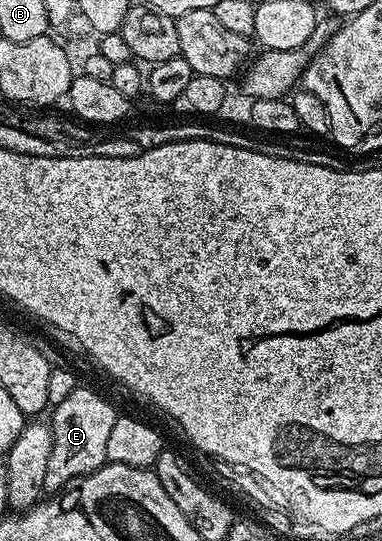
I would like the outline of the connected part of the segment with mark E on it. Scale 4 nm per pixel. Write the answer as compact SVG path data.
M78 386L60 404L51 409L52 449L50 462L46 465L45 489L56 494L65 486L81 476L89 476L103 464L109 463L106 458L106 441L110 438L110 426L114 426L118 412L104 396L99 396L92 388Z

